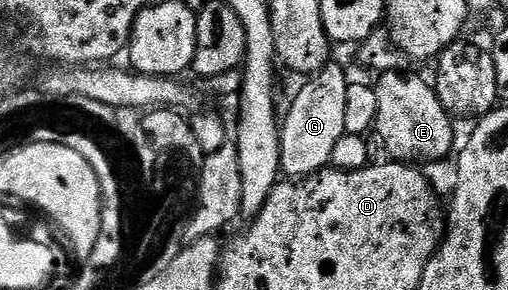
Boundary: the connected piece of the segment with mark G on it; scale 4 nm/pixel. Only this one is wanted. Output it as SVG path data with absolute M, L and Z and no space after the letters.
M328 64L318 74L308 77L307 82L295 94L291 107L281 118L279 139L281 140L282 173L288 179L307 178L331 166L333 148L337 140L347 133L345 128L345 103L348 102L351 82L347 74L336 64Z

